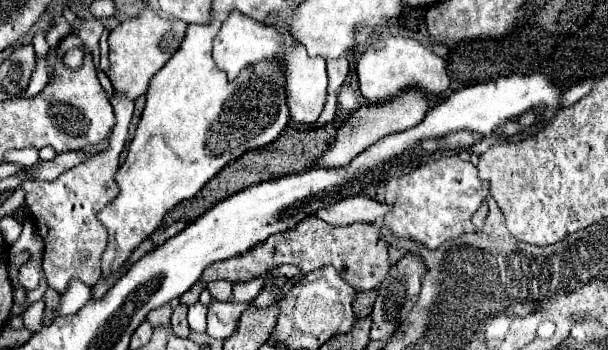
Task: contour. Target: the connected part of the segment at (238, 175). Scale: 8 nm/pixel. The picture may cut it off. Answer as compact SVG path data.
M344 84L344 88L338 94L338 114L336 120L324 128L316 128L316 130L294 130L294 128L286 128L268 148L256 150L256 152L248 152L244 156L240 156L238 160L234 160L230 166L226 166L216 178L212 178L204 190L198 194L198 198L186 200L184 204L178 204L166 218L164 218L164 226L184 218L184 220L194 220L198 216L202 216L208 208L212 208L214 204L218 204L220 200L250 188L252 184L262 184L264 180L278 180L280 176L288 176L288 172L302 172L304 168L308 168L312 162L316 162L316 158L320 158L324 154L324 150L328 148L328 140L334 138L336 128L344 122L344 116L348 116L350 112L354 112L358 106L362 104L362 96L350 86Z

